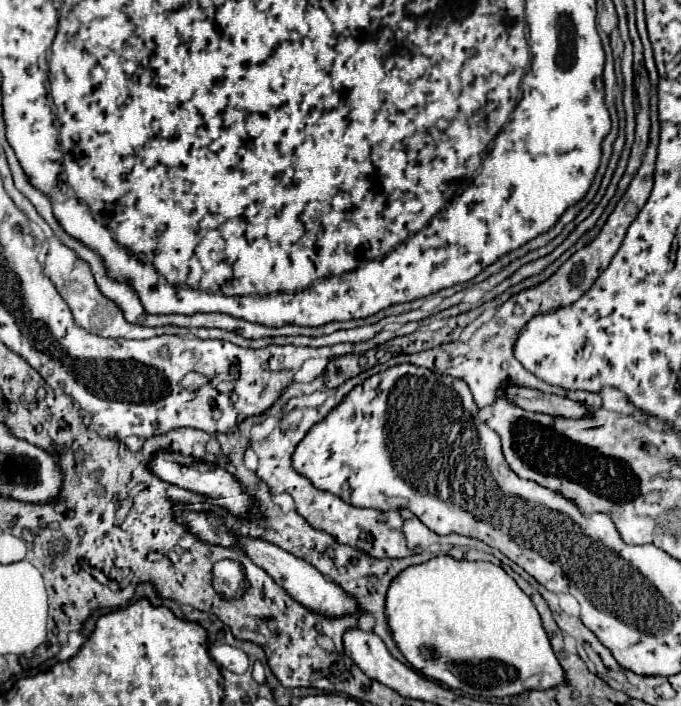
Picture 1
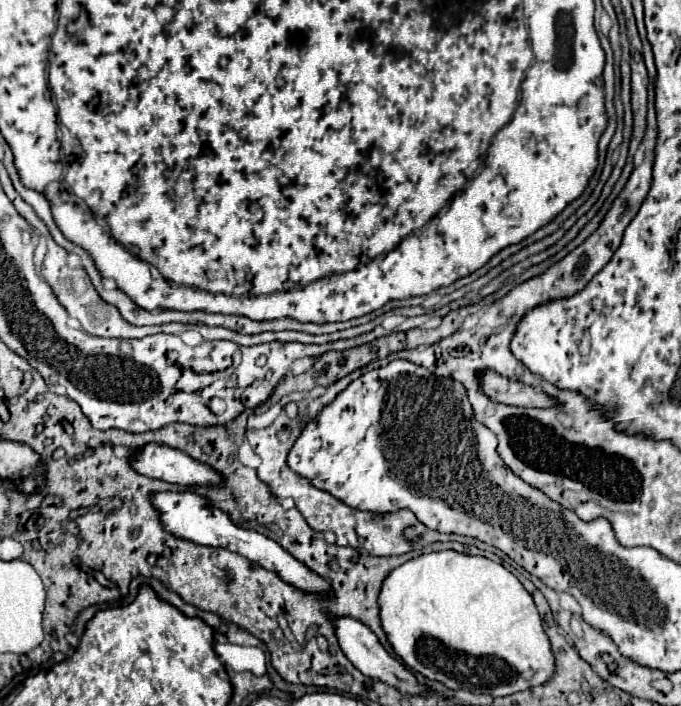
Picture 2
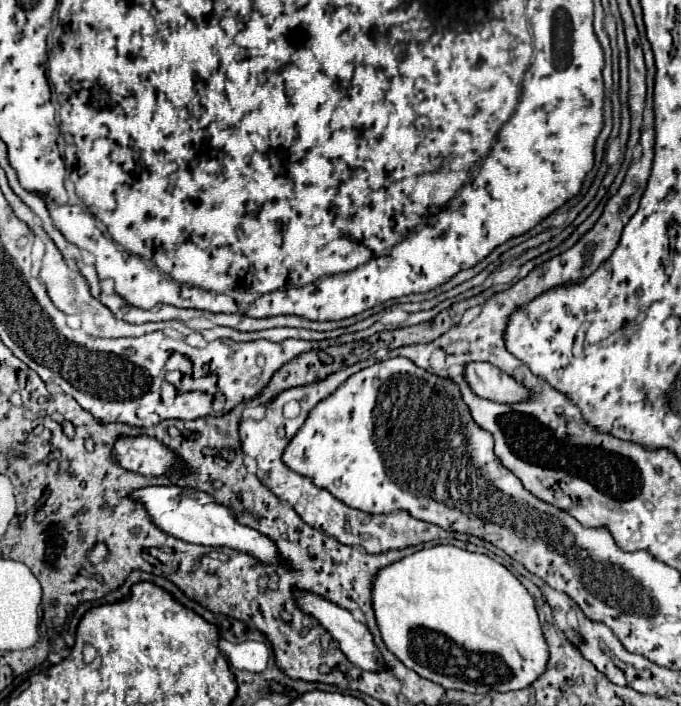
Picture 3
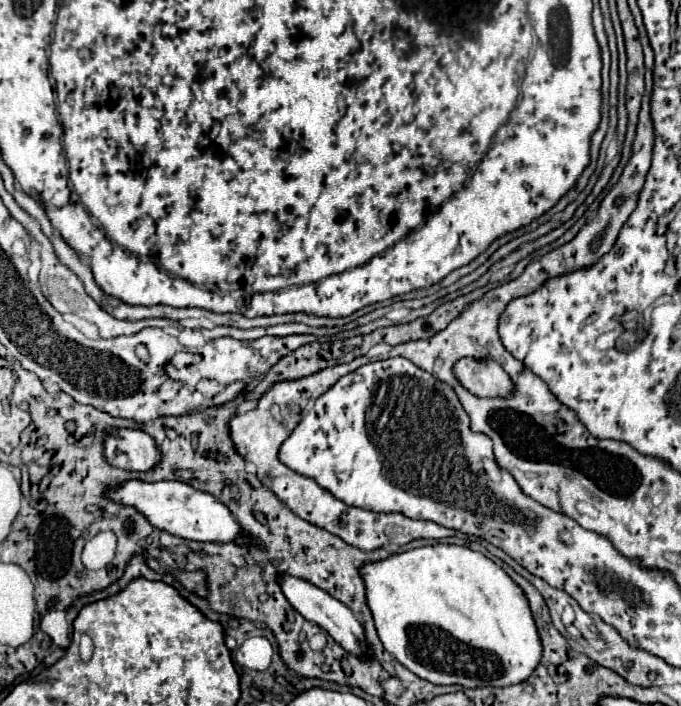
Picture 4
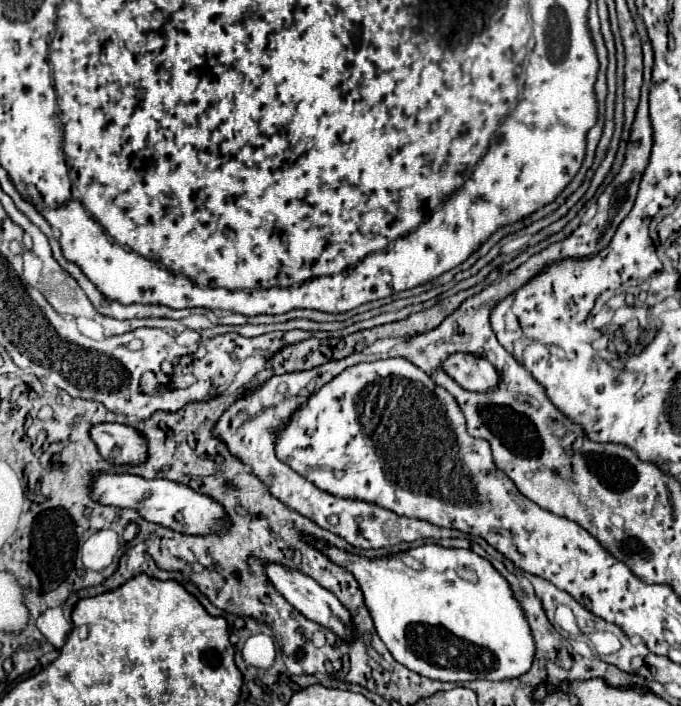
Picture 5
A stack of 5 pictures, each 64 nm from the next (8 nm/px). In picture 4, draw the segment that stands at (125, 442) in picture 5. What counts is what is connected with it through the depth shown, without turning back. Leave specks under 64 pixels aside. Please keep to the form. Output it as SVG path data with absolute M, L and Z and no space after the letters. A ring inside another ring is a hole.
M112 430L104 440L104 454L112 466L134 472L148 472L162 460L154 438L142 430Z

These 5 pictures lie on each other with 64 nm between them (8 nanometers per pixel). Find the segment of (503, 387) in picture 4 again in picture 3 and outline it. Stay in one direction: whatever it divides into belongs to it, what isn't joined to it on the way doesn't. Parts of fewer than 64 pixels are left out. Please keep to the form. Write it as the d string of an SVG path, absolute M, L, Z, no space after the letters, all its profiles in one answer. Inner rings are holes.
M472 362L468 368L464 368L464 376L472 388L474 394L488 398L492 402L524 402L532 396L532 392L516 382L512 376L500 372L492 364L482 364L482 362Z

